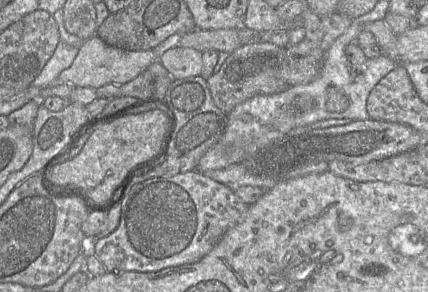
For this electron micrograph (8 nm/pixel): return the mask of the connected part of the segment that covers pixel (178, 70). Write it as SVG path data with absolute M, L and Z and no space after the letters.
M176 46L167 50L160 57L160 63L173 79L194 77L201 74L202 54L193 48Z

